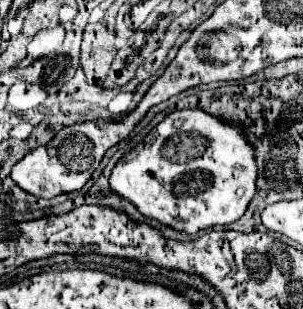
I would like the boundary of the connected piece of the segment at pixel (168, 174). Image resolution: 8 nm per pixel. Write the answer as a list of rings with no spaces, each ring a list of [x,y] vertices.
[[[200,108],[174,110],[150,130],[142,144],[118,160],[110,174],[110,192],[132,202],[142,216],[158,220],[162,226],[184,234],[198,234],[212,226],[230,224],[246,212],[256,192],[256,172],[254,148],[244,138],[240,126],[224,124]]]

